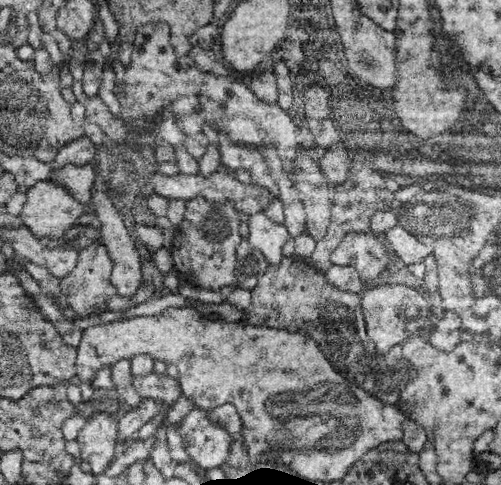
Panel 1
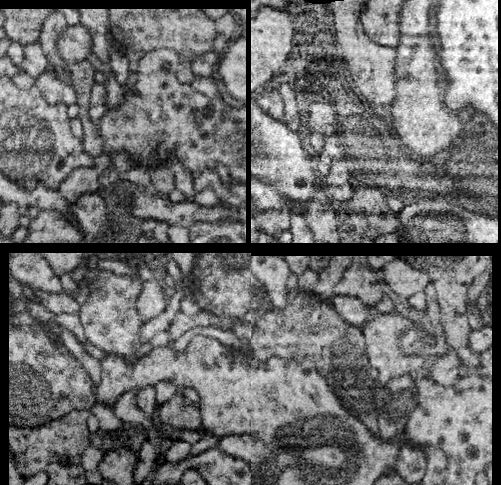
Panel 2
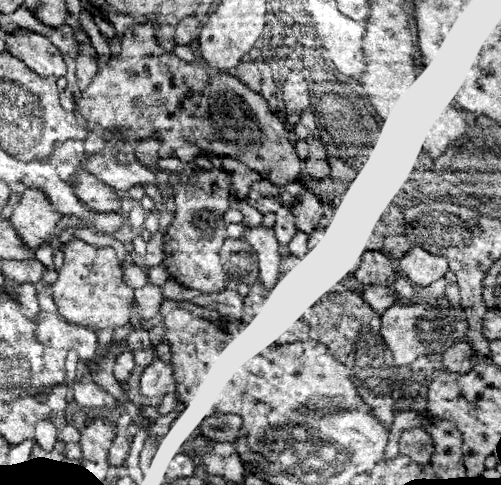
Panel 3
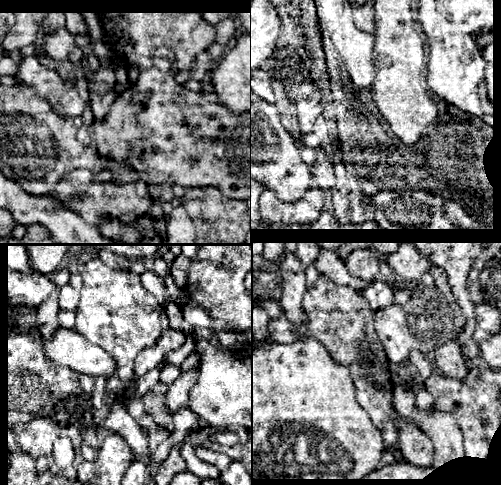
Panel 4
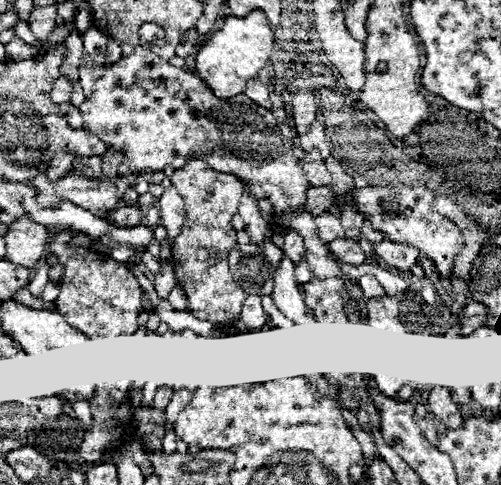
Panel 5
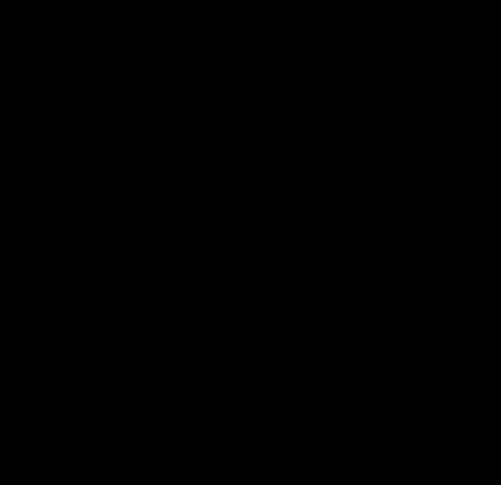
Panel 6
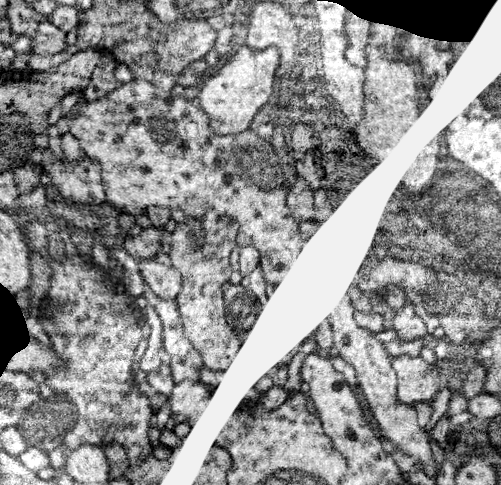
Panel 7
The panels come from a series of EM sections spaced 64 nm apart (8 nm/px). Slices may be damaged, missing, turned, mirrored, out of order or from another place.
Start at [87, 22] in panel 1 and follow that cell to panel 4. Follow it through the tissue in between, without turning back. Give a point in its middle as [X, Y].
[57, 46]

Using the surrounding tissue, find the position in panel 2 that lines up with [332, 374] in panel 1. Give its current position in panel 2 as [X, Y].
[334, 406]

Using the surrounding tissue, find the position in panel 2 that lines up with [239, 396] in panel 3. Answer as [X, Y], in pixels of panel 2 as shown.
[248, 415]

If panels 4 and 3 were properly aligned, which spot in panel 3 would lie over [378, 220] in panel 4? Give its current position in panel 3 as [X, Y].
[399, 233]

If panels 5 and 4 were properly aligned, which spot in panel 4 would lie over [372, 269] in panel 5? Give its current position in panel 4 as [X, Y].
[381, 280]

